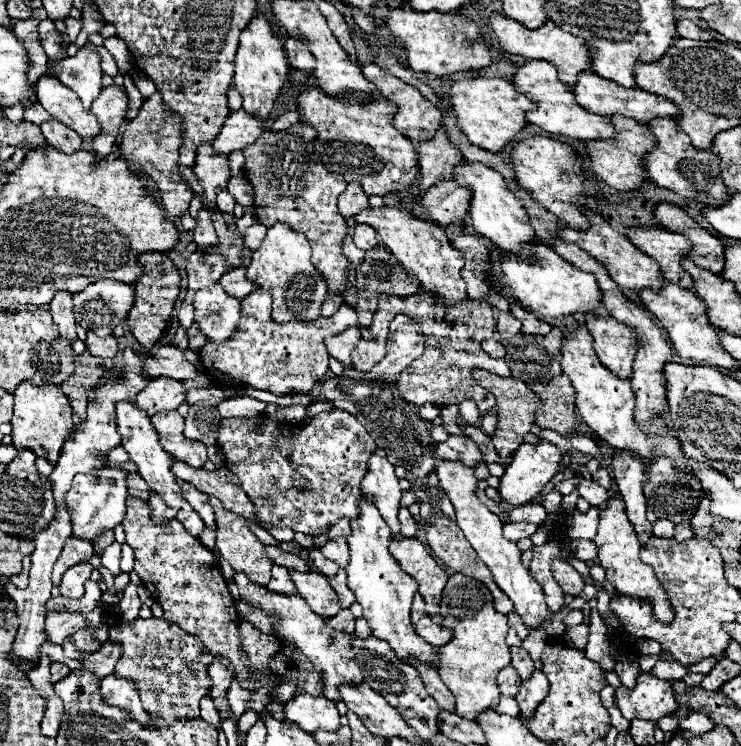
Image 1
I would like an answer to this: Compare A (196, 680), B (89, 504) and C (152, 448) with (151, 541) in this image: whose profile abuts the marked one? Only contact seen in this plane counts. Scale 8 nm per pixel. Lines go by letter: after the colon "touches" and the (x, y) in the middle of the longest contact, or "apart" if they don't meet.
A: touches (191, 635)
B: touches (125, 509)
C: touches (185, 528)

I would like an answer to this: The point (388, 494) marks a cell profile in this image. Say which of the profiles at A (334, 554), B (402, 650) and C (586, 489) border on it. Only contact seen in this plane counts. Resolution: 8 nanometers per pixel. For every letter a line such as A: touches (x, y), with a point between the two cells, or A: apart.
A: apart
B: touches (379, 514)
C: apart

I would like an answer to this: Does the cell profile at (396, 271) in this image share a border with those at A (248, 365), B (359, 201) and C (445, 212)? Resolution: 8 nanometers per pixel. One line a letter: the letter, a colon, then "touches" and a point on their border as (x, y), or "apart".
A: touches (357, 319)
B: apart
C: apart

